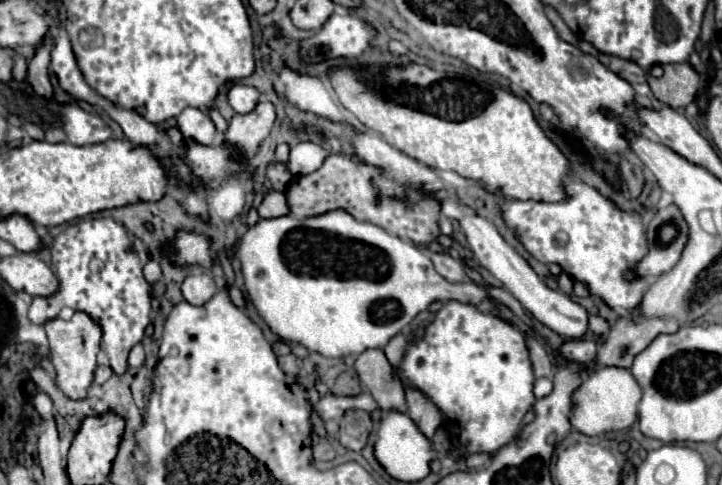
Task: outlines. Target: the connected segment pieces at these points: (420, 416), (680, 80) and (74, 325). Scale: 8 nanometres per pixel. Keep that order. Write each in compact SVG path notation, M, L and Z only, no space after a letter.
M405 386L405 394L407 394L407 406L409 406L409 418L417 424L419 432L425 434L429 440L433 438L435 430L441 426L443 416L439 412L439 408L429 402L419 390Z
M689 62L667 64L667 66L663 66L661 78L647 74L647 82L651 86L653 96L661 104L665 104L673 110L679 110L679 108L685 108L687 104L691 104L699 90L699 74Z
M75 312L69 320L53 318L45 322L45 332L49 340L49 352L51 352L51 364L55 368L55 380L59 390L73 400L85 398L87 388L93 382L93 372L97 366L97 352L101 344L101 326L85 312Z

